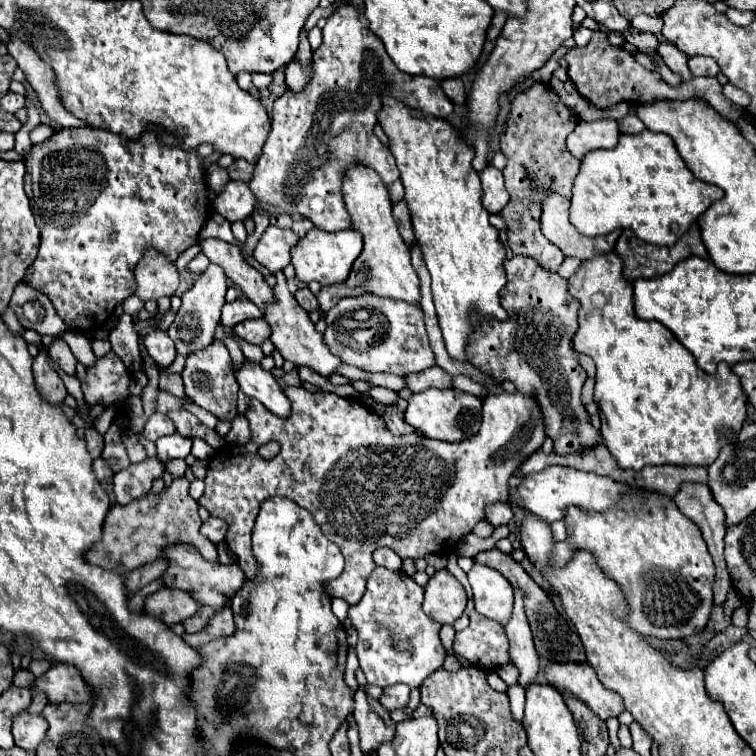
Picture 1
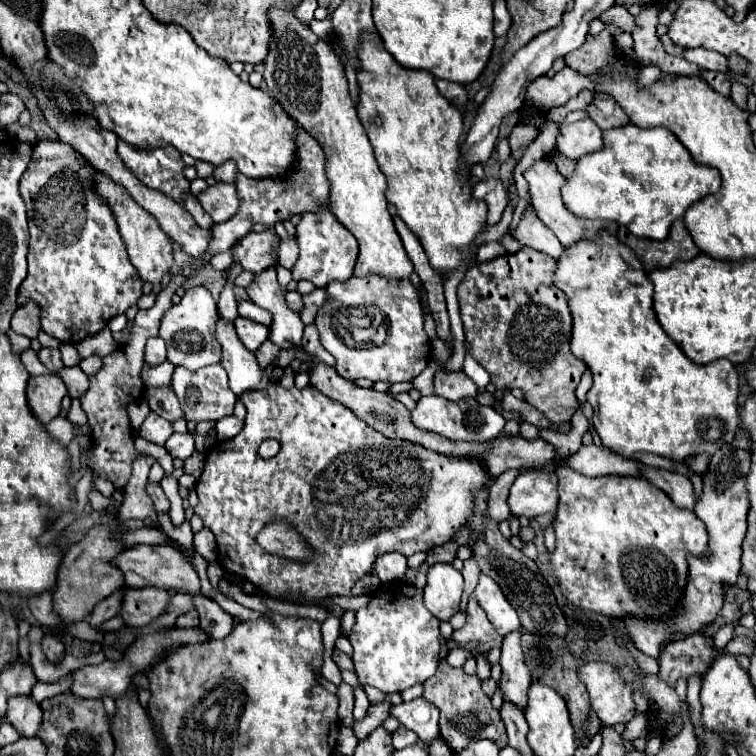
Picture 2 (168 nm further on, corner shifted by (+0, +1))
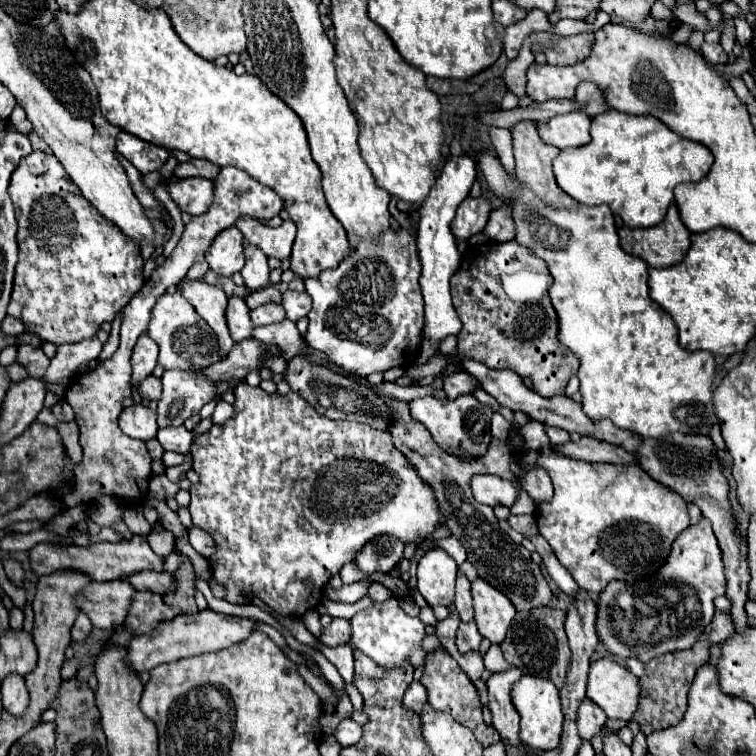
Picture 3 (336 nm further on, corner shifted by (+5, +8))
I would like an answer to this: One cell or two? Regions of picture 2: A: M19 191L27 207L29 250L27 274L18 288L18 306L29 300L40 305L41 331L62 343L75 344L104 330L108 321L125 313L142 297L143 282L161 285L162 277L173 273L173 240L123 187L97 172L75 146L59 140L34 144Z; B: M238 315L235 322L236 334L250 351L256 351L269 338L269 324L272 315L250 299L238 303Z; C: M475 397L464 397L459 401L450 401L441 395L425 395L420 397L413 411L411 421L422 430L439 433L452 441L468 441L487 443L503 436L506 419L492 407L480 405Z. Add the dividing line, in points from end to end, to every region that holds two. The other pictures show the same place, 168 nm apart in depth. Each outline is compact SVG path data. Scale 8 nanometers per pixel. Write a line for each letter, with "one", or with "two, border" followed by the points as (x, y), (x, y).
A: two, border (96, 171), (95, 188), (110, 205), (117, 229), (127, 248), (129, 261), (142, 282)
B: two, border (239, 317), (244, 316), (268, 326)
C: one

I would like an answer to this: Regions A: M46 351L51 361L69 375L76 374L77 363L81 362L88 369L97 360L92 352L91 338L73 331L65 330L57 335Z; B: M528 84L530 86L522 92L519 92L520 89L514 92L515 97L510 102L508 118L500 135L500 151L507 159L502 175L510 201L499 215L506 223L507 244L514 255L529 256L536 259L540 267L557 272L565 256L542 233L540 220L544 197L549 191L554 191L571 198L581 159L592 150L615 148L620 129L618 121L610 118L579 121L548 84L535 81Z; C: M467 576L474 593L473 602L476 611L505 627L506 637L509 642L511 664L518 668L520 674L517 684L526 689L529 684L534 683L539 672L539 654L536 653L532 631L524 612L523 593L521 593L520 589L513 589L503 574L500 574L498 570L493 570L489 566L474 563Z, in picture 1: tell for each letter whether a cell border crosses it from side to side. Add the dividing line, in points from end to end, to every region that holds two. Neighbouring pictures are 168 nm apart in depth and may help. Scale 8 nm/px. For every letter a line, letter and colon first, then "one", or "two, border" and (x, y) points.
A: two, border (56, 338), (60, 338), (67, 345), (77, 362)
B: two, border (579, 121), (566, 137), (565, 145), (580, 160)
C: two, border (514, 589), (511, 615), (505, 627)

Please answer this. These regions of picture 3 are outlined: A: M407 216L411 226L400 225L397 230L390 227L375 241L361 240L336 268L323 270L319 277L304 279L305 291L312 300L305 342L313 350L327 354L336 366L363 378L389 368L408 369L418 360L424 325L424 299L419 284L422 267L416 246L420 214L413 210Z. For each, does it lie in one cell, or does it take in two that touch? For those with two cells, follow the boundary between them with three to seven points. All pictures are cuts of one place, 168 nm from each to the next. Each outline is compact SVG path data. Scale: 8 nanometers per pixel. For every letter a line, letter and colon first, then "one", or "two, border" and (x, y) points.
A: one

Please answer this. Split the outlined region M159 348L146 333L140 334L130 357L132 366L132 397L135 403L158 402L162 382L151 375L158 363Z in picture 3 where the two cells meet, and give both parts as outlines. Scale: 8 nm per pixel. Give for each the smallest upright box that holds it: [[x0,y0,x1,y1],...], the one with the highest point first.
[[130,333,159,403],[137,375,162,402]]

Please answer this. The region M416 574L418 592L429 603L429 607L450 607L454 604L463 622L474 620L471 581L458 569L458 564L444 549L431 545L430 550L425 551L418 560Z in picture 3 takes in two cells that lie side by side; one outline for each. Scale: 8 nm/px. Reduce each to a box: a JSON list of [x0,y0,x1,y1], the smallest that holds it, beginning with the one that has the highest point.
[[417,545,458,607],[454,571,474,622]]

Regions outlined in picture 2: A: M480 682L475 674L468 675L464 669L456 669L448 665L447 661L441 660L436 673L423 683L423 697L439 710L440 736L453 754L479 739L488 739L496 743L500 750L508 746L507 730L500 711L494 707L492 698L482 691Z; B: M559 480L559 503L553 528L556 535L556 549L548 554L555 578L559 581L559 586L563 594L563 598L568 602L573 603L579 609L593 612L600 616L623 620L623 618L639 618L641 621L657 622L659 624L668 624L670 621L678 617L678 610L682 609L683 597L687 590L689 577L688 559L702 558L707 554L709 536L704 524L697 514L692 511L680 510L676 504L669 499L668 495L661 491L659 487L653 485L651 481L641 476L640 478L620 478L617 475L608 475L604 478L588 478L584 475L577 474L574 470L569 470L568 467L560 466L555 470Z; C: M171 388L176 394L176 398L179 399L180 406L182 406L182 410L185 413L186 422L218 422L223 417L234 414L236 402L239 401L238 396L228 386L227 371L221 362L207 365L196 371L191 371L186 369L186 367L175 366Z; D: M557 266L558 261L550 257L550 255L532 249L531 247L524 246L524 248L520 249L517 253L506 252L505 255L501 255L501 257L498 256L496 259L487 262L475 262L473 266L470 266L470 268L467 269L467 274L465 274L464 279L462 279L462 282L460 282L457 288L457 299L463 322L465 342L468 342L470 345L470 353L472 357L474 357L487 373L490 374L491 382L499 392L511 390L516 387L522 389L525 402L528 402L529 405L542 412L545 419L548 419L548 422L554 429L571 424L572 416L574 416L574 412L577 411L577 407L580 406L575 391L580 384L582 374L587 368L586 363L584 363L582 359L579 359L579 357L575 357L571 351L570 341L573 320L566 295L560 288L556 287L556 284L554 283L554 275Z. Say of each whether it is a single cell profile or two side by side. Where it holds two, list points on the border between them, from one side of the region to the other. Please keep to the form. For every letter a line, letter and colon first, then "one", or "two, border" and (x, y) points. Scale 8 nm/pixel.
A: one
B: one
C: one
D: one

